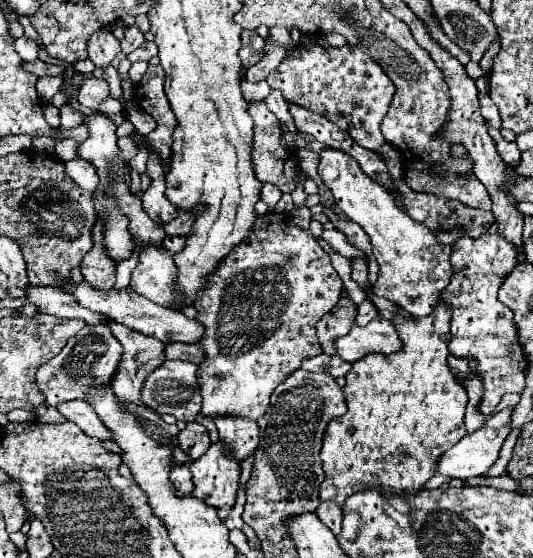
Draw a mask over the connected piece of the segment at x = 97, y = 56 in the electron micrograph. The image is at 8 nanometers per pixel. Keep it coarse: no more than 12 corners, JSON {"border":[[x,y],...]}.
{"border":[[105,29],[89,37],[89,59],[95,77],[121,51],[119,41]]}

